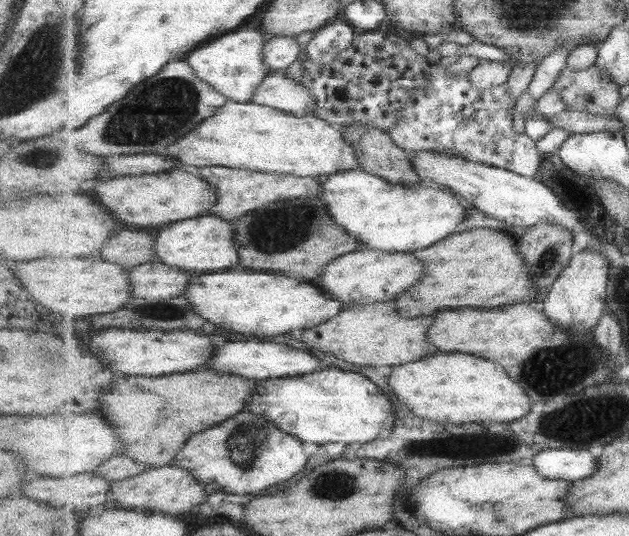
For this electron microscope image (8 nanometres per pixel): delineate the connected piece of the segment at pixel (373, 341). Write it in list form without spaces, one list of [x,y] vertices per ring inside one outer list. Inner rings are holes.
[[[395,300],[350,305],[326,323],[305,330],[304,337],[299,338],[307,347],[332,353],[342,361],[354,365],[376,366],[384,370],[400,364],[420,361],[436,353],[428,341],[428,329],[434,323],[434,319],[432,317],[402,319],[400,313],[396,311],[398,310],[396,310]]]

